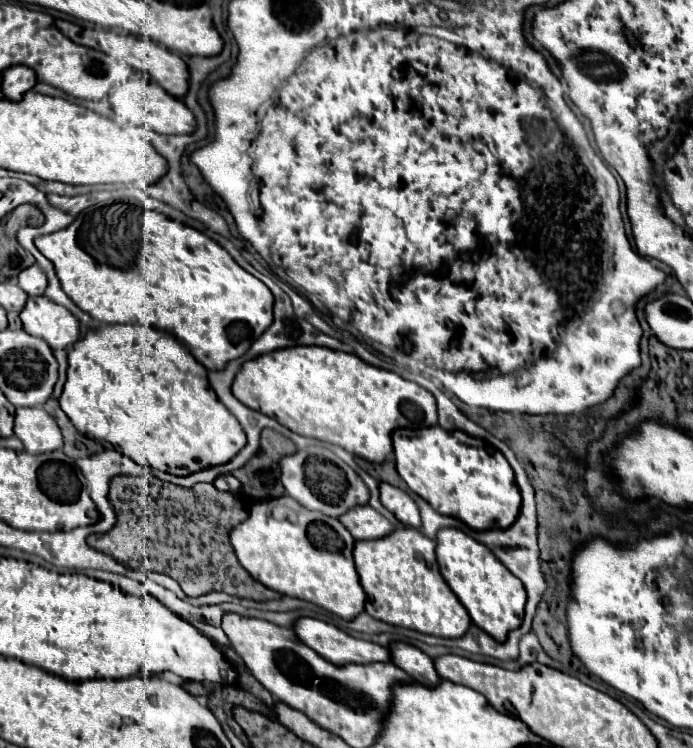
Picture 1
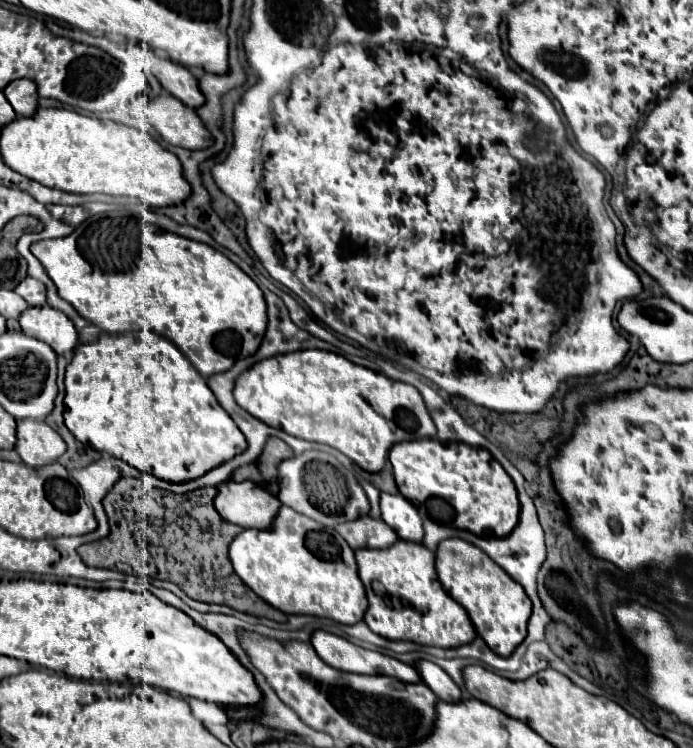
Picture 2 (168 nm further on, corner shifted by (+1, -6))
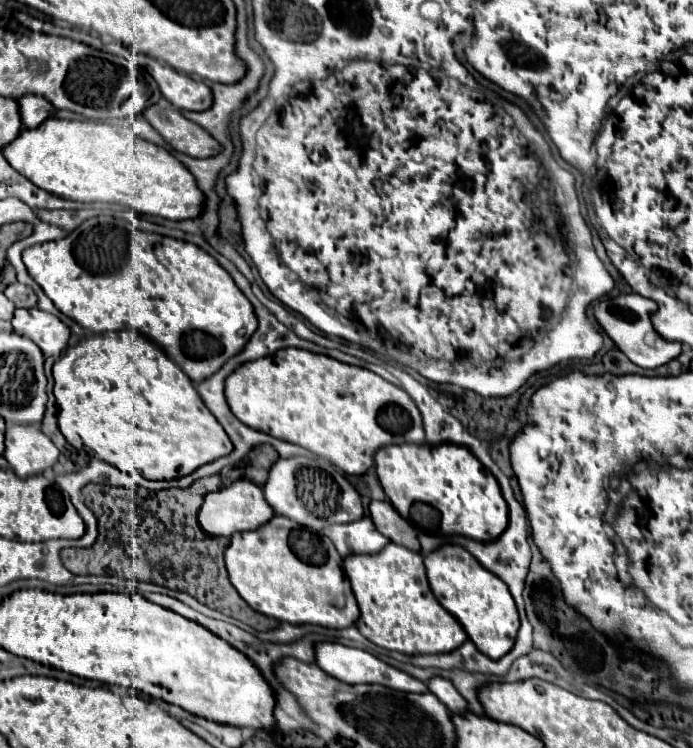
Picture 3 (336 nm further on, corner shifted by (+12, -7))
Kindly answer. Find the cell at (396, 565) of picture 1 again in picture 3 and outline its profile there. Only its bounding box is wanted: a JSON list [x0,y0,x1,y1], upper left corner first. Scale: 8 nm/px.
[344,543,468,655]

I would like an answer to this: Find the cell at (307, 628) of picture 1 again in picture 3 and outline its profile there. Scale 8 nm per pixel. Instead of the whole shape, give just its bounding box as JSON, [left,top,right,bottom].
[316,643,428,693]

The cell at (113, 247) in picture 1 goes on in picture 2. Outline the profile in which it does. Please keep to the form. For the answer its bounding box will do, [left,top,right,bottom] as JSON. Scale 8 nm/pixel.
[31,212,267,378]

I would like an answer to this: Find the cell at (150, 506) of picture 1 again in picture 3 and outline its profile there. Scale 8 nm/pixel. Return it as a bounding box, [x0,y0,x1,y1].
[60,475,278,631]

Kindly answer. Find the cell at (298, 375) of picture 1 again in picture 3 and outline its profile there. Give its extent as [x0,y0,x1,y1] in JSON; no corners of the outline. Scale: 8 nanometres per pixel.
[226,349,424,475]

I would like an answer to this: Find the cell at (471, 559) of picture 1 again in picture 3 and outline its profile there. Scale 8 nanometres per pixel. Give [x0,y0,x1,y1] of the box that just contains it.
[424,545,520,659]

